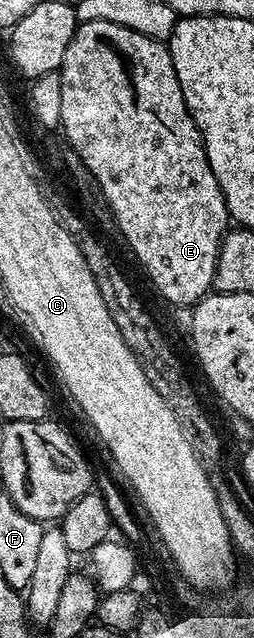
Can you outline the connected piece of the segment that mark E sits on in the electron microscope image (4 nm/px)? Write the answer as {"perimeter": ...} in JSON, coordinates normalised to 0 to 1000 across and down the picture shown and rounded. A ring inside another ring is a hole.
{"perimeter":[[[433,33],[315,36],[260,77],[260,89],[244,96],[228,116],[244,127],[236,199],[244,207],[252,205],[256,215],[268,216],[264,229],[307,240],[307,246],[339,255],[343,265],[354,265],[370,277],[386,281],[445,340],[457,343],[469,367],[488,367],[508,390],[535,398],[539,409],[567,417],[571,428],[598,436],[598,444],[630,455],[638,467],[665,469],[677,478],[709,476],[756,481],[783,475],[807,462],[839,455],[866,376],[902,361],[906,339],[874,296],[843,277],[843,265],[827,265],[827,252],[811,246],[811,234],[803,232],[803,218],[787,213],[787,205],[756,188],[756,179],[744,177],[732,158],[717,152],[717,133],[685,114],[685,96],[669,89],[657,72],[634,63],[594,61],[559,52],[496,45],[480,39],[449,39]]]}

